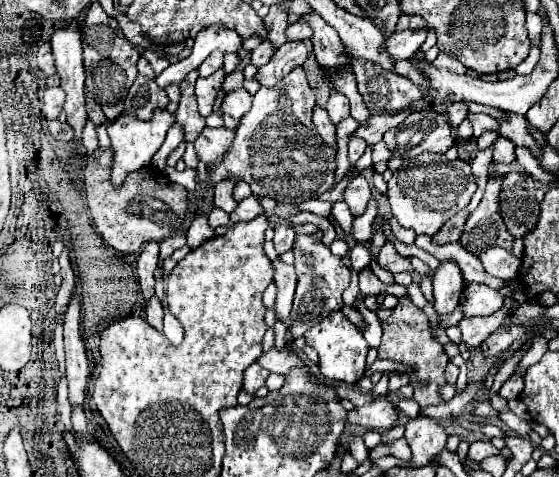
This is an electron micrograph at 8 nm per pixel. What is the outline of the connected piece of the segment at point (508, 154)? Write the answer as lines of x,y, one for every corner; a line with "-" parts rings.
498,138
494,142
494,162
498,164
510,164
516,160
516,146
512,146
512,142
508,142
508,138

